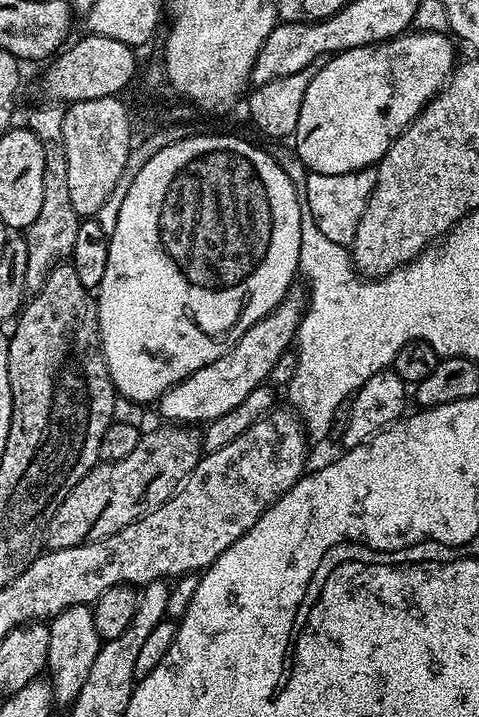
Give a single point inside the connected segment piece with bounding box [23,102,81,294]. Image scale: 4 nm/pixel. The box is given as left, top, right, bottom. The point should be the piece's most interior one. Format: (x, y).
(49, 239)

